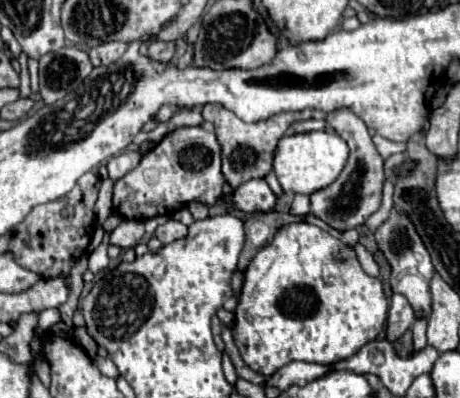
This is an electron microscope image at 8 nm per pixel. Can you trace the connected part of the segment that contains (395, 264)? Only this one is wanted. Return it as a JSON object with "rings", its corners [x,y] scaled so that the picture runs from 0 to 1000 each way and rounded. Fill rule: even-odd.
{"rings":[[[863,518],[850,523],[846,548],[815,578],[815,603],[824,628],[833,633],[837,653],[850,668],[850,724],[859,739],[876,739],[885,749],[885,759],[893,764],[902,799],[928,799],[937,789],[937,734],[933,734],[933,709],[946,688],[946,673],[937,663],[933,633],[915,603],[915,593],[907,588],[898,558],[889,553],[889,543],[880,543]]]}

